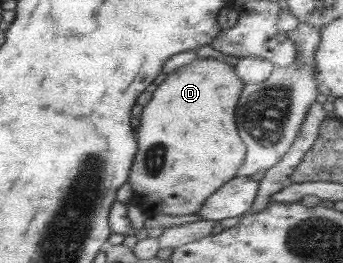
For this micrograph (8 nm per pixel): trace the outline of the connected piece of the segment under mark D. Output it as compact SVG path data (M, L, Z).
M195 58L188 65L178 67L172 73L157 85L156 89L152 91L150 100L142 107L139 113L139 124L135 132L135 141L137 144L135 155L128 171L128 177L125 184L132 189L133 200L137 202L145 213L149 216L156 214L165 214L166 216L184 216L195 214L200 210L204 201L210 196L218 187L224 185L228 180L236 177L237 168L243 163L245 157L245 146L236 130L235 123L235 104L238 102L239 94L241 93L243 84L236 76L232 66L216 60L213 58Z

